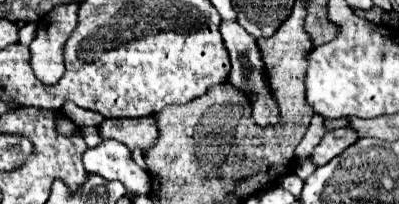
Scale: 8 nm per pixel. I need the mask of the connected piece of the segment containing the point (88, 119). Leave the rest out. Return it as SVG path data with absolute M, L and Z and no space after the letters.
M67 104L67 106L63 108L63 112L65 112L75 124L79 124L81 128L83 128L83 126L99 126L99 124L103 122L103 116L101 116L101 114L93 114L93 112L89 112L89 110L77 108L77 106L73 106L73 104Z

